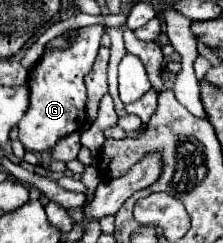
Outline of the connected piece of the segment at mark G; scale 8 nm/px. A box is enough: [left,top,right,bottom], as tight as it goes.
[18,26,104,152]

